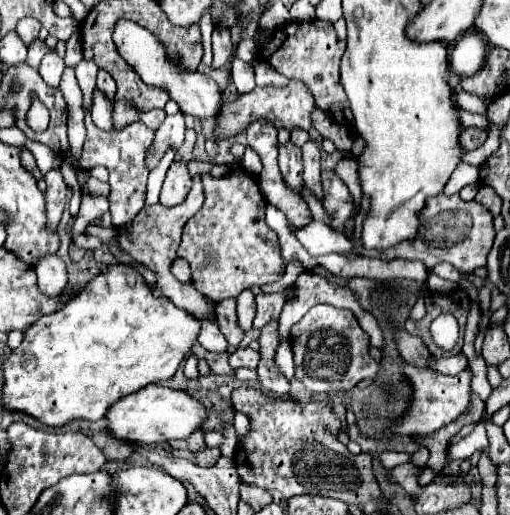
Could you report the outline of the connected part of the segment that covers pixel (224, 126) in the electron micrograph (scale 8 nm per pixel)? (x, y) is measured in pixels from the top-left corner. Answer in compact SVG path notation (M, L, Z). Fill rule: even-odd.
M291 79L287 87L255 87L249 93L243 93L235 101L227 101L221 105L221 117L217 117L213 135L215 139L231 139L243 133L251 121L269 121L277 129L311 129L311 111L315 109L315 99L309 93L307 85L301 81Z

